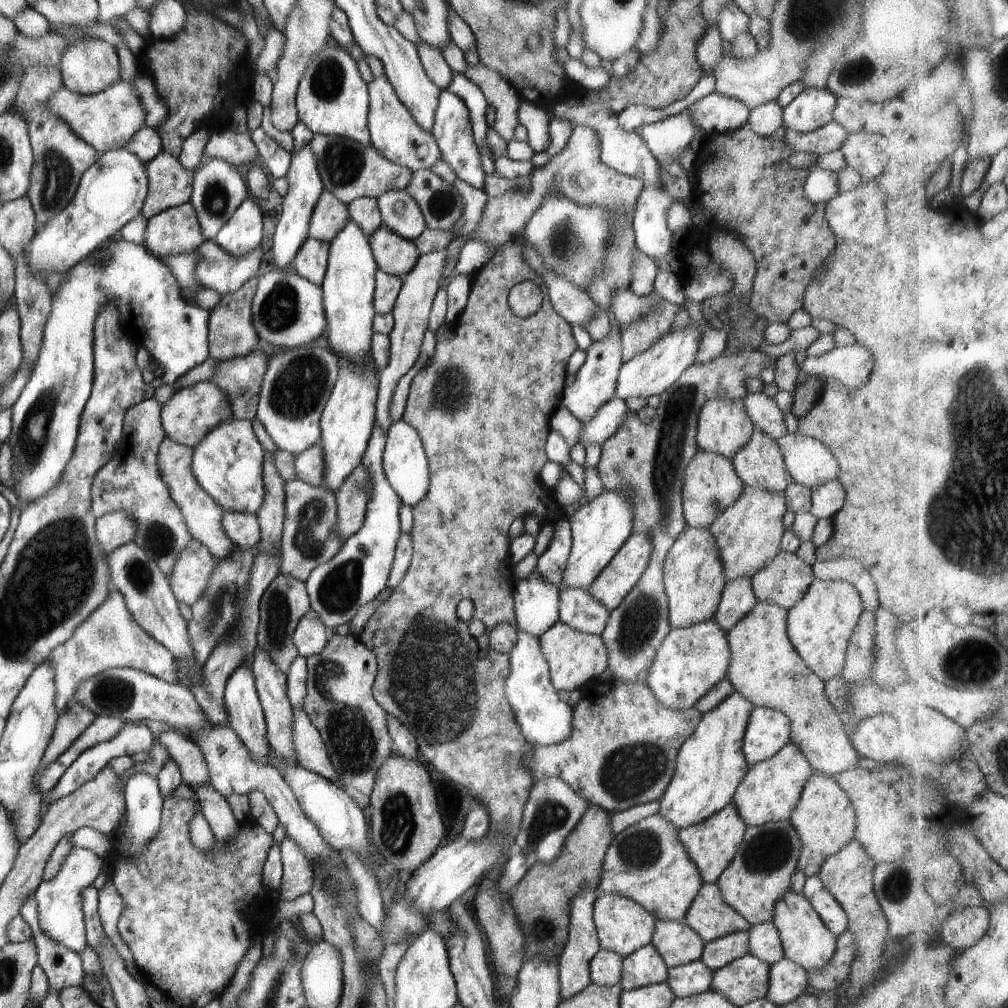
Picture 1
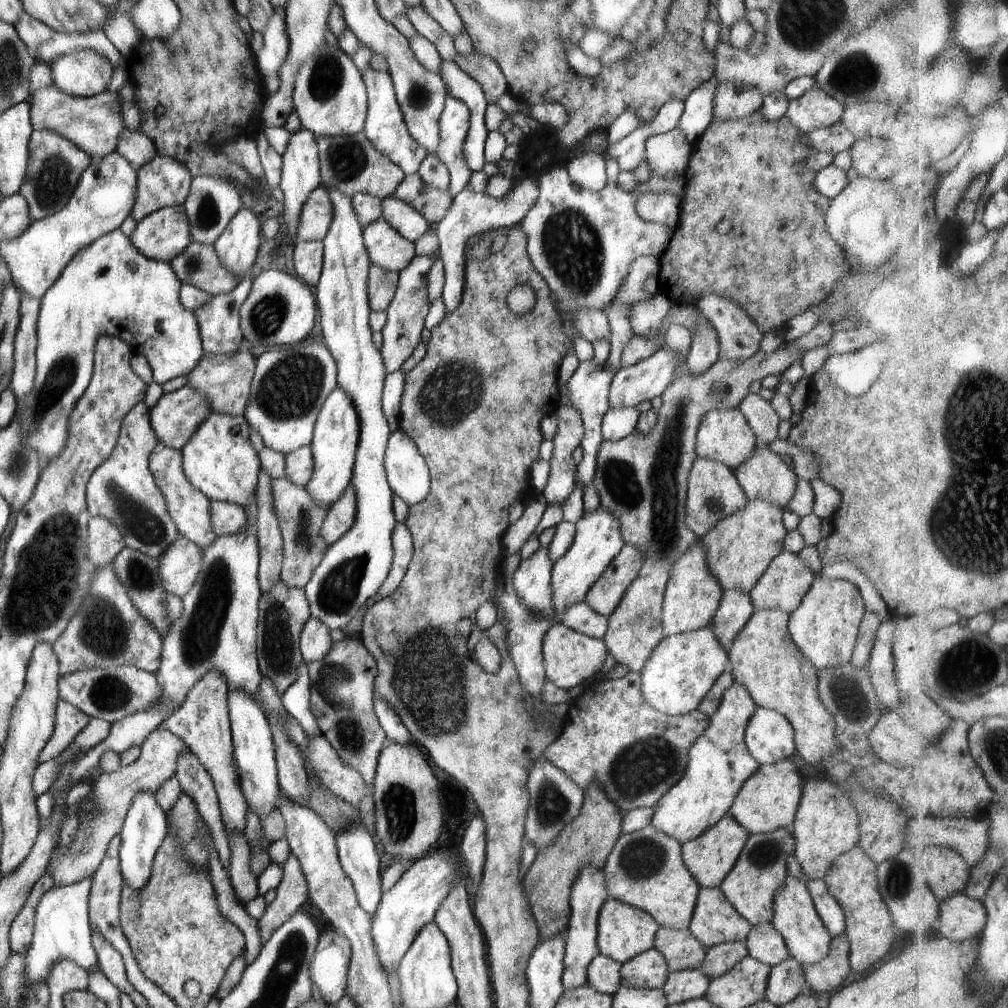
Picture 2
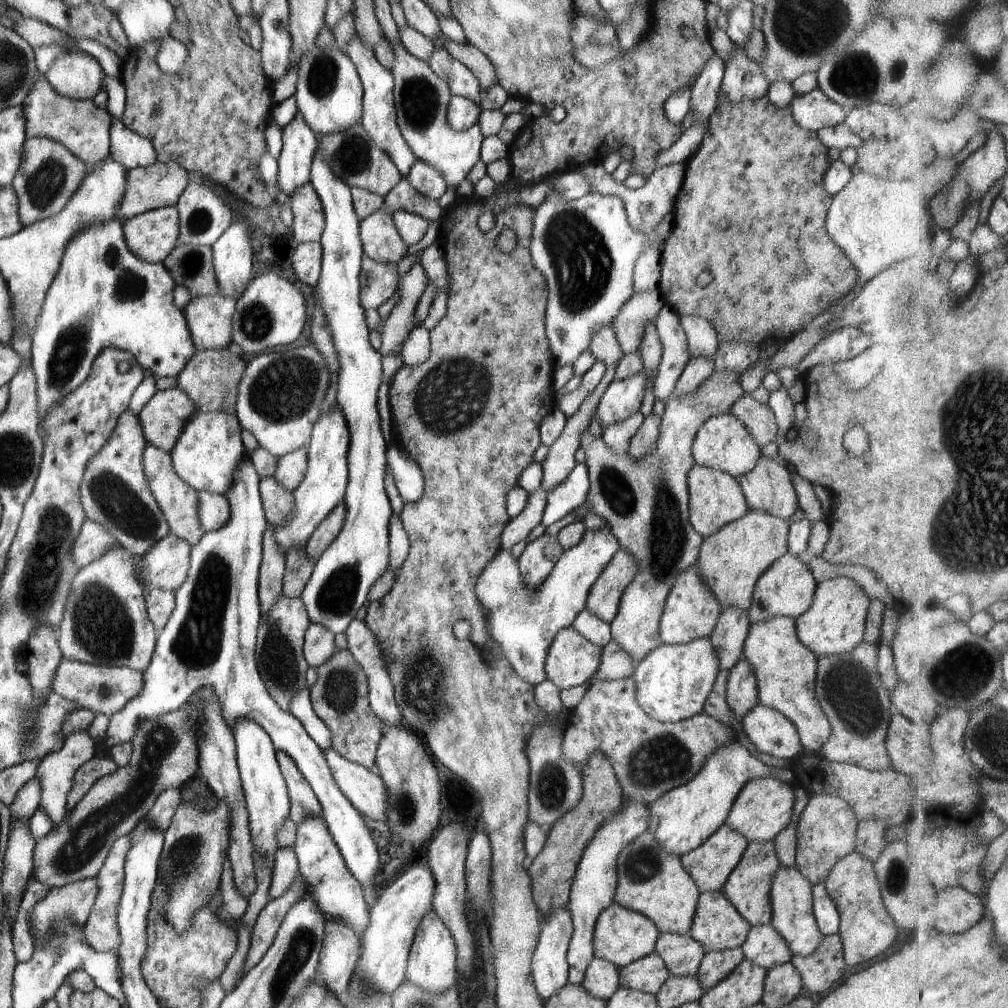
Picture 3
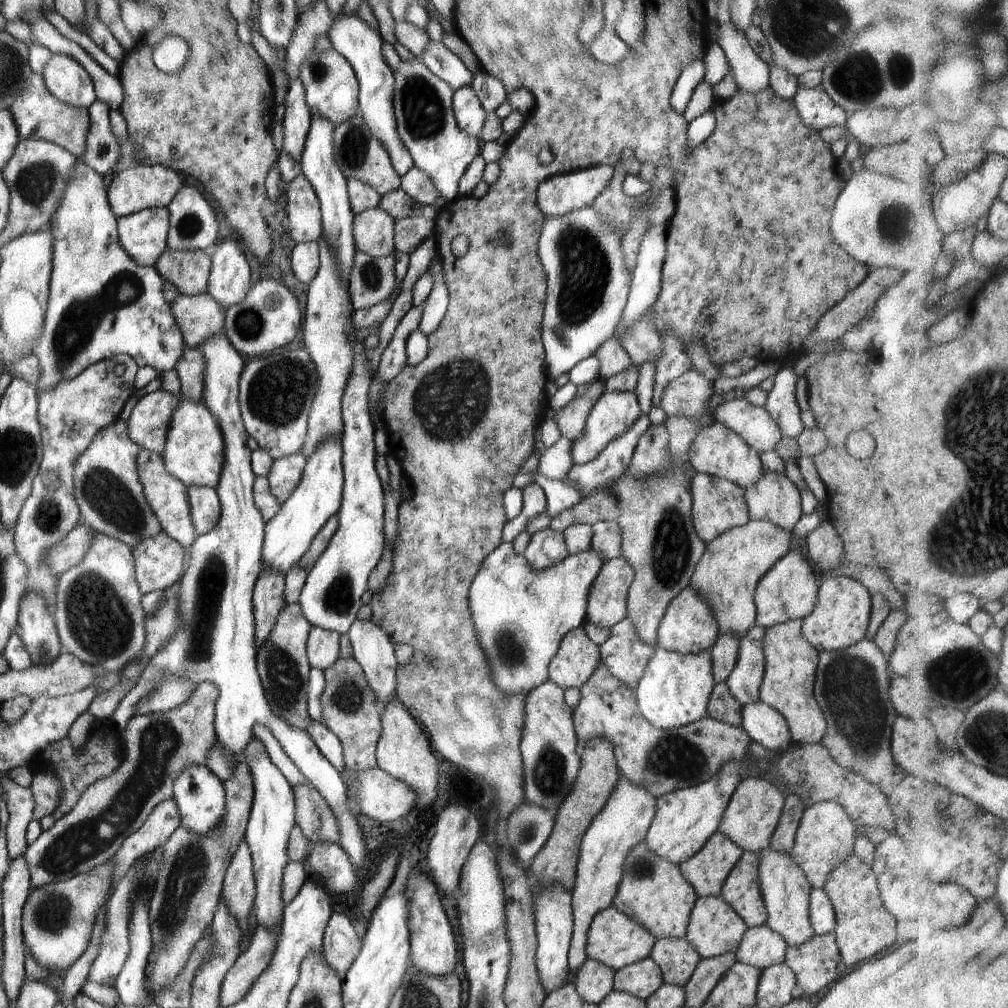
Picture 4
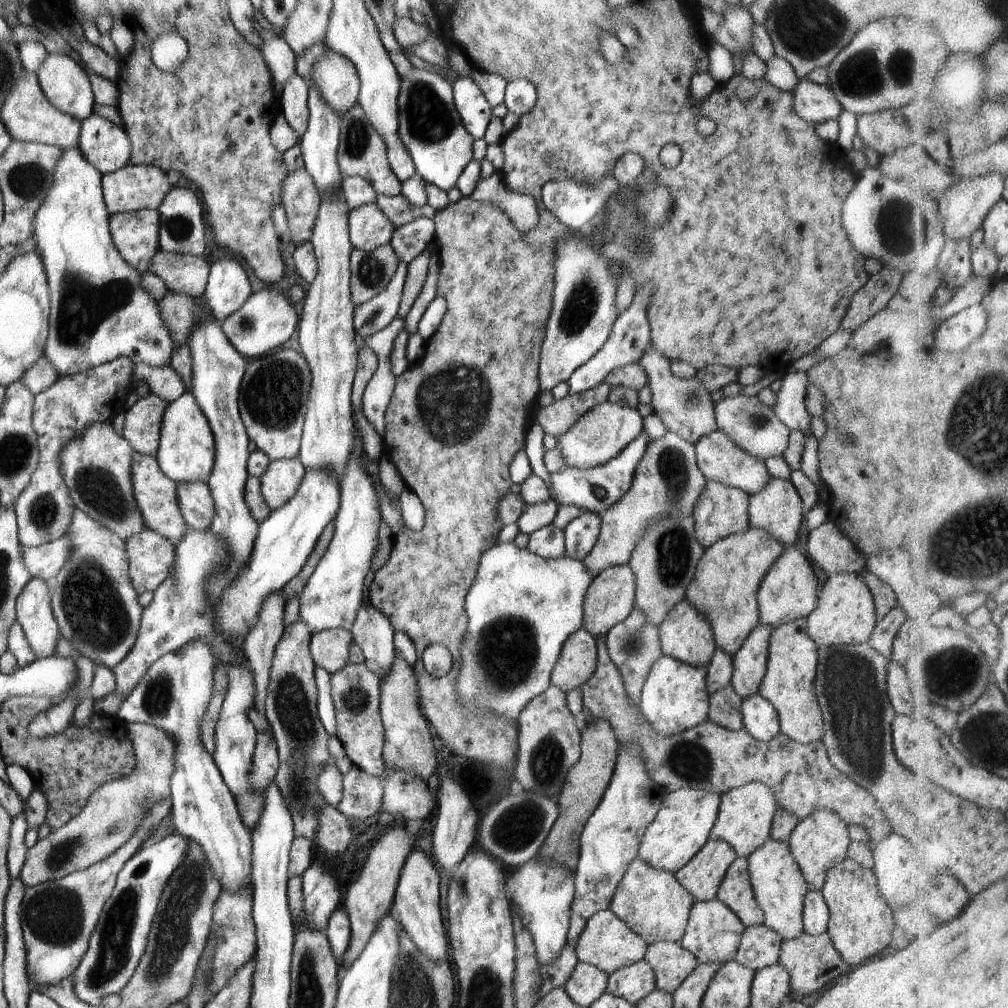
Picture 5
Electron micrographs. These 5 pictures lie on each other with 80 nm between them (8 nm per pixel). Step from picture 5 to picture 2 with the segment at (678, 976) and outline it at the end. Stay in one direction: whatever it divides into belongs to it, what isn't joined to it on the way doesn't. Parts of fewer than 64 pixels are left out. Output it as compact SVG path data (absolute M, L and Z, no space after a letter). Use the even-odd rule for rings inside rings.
M659 926L654 948L662 954L669 971L700 969L706 949L688 929L677 930Z

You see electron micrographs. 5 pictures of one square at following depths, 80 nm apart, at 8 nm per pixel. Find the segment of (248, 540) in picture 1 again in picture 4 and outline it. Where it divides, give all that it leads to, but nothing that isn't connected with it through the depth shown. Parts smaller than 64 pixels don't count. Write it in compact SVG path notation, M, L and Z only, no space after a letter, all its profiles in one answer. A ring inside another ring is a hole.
M190 486L188 498L190 498L190 516L196 533L202 535L212 531L220 520L220 510L222 510L215 488Z

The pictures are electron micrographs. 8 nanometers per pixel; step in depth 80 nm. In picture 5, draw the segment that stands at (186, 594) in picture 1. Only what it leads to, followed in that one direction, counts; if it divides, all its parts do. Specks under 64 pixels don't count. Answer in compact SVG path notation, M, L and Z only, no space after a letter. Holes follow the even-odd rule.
M146 528L125 544L132 587L138 594L154 593L174 568L175 543Z

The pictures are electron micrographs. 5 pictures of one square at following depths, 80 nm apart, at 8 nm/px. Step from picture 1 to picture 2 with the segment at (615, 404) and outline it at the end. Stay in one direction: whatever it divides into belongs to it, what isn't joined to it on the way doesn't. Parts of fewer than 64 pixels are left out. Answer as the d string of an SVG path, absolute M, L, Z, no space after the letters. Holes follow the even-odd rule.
M635 407L608 408L604 418L602 418L601 433L609 441L622 440L628 436L634 428L638 427L639 419L642 413Z

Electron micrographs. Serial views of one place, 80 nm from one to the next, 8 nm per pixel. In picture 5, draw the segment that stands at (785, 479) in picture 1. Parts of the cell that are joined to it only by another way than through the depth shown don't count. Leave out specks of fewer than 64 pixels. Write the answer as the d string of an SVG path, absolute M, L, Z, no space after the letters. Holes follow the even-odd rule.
M771 477L762 490L749 495L747 514L750 528L768 530L768 534L774 536L785 548L794 546L798 540L804 513L800 496L789 481Z

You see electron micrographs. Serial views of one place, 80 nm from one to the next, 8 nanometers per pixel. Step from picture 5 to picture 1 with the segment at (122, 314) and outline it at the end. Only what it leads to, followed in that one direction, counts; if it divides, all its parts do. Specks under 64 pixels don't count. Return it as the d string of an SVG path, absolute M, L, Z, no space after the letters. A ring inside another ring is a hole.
M122 238L114 240L114 244L110 244L108 250L102 252L100 260L104 262L102 266L96 266L90 260L90 255L78 262L70 270L70 276L66 276L66 280L62 282L60 290L52 293L52 308L44 326L44 338L37 355L36 366L20 397L11 408L11 432L7 442L14 456L14 490L24 506L34 504L36 500L44 498L44 494L50 494L60 486L68 462L76 450L76 440L82 422L80 414L84 412L93 388L94 326L106 302L116 302L116 312L120 324L124 324L124 332L130 334L130 338L138 344L146 346L146 350L150 352L151 361L157 367L158 384L171 384L210 356L210 310L189 305L180 298L180 286L166 264L150 255L143 246L136 246Z

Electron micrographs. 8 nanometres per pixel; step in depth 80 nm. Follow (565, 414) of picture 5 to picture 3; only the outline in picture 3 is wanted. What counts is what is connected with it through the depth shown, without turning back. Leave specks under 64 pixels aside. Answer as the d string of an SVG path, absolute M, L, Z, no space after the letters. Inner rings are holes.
M714 370L712 376L706 382L702 382L696 392L692 392L692 394L670 394L668 400L664 403L664 414L659 419L660 431L657 434L656 446L654 446L652 452L648 452L640 460L634 460L634 456L629 451L616 454L614 450L610 450L610 446L606 446L603 442L604 437L592 438L588 427L584 430L584 434L580 434L580 447L586 453L585 464L588 466L588 475L590 476L588 496L586 496L586 501L582 506L575 509L574 512L571 511L566 514L566 517L558 520L558 523L548 526L545 533L548 536L557 537L564 526L582 522L586 518L586 510L592 510L611 527L612 534L616 536L620 548L633 554L637 567L636 578L624 590L618 612L616 612L616 618L610 622L611 641L616 642L620 646L620 650L624 650L628 654L628 658L632 658L632 662L640 664L648 654L661 645L659 630L666 598L668 598L678 574L682 574L690 566L695 566L697 562L703 538L690 526L688 512L687 479L690 470L695 466L694 454L692 453L693 444L698 435L698 430L704 422L718 414L729 413L732 406L742 396L745 396L739 379L746 372L748 370L744 370L744 372L717 372Z

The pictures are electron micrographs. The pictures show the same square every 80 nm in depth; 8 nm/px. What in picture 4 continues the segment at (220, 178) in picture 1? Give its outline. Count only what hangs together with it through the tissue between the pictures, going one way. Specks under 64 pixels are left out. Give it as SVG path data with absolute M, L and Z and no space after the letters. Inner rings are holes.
M183 186L176 192L172 202L168 204L168 249L210 251L221 239L219 238L220 216L218 209L210 205L209 200L194 186Z

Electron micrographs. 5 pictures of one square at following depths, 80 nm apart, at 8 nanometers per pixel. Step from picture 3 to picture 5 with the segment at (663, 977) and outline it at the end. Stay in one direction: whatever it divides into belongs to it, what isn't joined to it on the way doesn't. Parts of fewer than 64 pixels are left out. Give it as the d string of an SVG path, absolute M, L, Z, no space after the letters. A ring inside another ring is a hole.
M644 959L608 975L606 993L636 1004L656 989L656 974Z

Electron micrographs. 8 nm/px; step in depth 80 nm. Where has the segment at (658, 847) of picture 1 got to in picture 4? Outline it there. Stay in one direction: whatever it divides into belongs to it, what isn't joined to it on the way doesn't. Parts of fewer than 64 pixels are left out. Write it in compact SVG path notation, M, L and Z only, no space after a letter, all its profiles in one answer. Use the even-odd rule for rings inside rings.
M643 841L634 846L624 858L624 872L613 906L616 906L616 910L628 914L628 918L634 918L634 922L638 922L640 926L648 928L656 939L665 937L685 939L690 914L697 898L696 890L682 876L679 865L658 858Z

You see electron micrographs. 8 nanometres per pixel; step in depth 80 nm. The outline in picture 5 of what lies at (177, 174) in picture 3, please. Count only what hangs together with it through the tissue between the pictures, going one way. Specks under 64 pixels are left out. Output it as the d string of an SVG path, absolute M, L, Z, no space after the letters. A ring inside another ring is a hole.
M127 163L120 170L106 174L102 178L104 203L110 215L132 213L140 210L155 210L164 202L166 194L172 190L168 174L155 165L134 165Z

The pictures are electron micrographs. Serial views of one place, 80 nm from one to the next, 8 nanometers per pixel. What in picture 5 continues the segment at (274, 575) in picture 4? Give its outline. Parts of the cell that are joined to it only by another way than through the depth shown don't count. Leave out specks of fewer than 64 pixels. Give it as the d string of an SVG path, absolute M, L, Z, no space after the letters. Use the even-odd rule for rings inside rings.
M272 592L262 602L260 620L252 628L242 643L248 662L252 666L252 676L256 684L256 710L265 716L264 700L268 692L270 664L274 658L276 642L280 642L284 632L284 592Z

